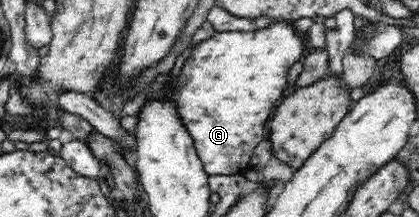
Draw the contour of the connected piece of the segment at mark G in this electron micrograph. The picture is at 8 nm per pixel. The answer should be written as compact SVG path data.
M282 20L258 32L215 32L194 47L176 80L174 99L209 176L242 174L248 168L274 108L286 94L288 71L301 61L304 50L304 38Z

